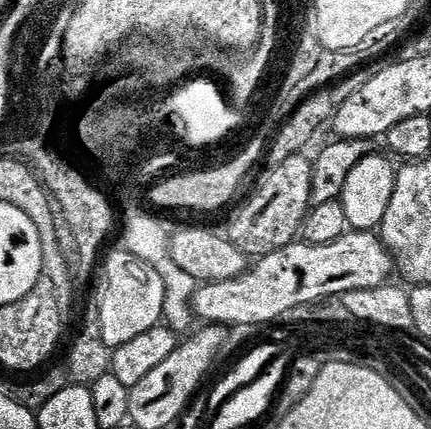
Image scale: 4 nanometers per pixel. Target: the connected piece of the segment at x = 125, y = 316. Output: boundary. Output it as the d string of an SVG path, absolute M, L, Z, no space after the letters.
M128 250L115 252L106 260L107 257L101 264L103 297L97 301L97 307L101 318L101 338L105 338L107 348L114 350L145 334L145 330L160 327L164 319L165 282L149 262L142 261Z

